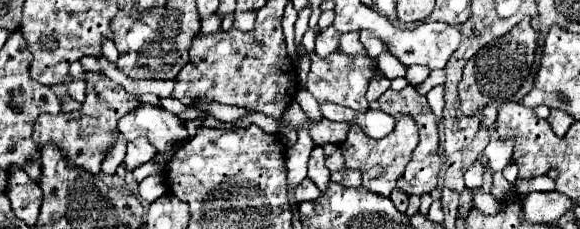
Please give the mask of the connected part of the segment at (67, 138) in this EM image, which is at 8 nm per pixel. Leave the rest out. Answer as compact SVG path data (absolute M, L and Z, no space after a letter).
M85 72L85 100L81 104L81 110L75 112L59 112L59 114L41 114L33 126L33 142L41 150L45 144L55 144L61 152L65 152L65 160L71 166L83 168L91 174L97 174L101 170L101 162L109 154L111 146L119 138L117 122L127 116L131 110L139 106L139 100L135 94L125 92L121 86L113 84L107 76L101 72Z

